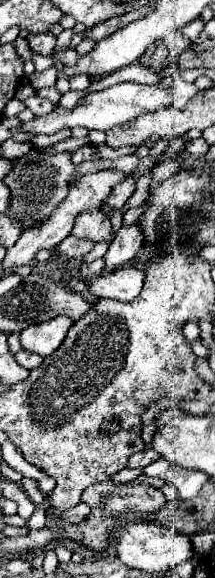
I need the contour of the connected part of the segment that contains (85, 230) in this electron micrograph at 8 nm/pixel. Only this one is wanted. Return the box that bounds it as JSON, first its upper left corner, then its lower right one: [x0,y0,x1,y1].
[71,209,113,243]

